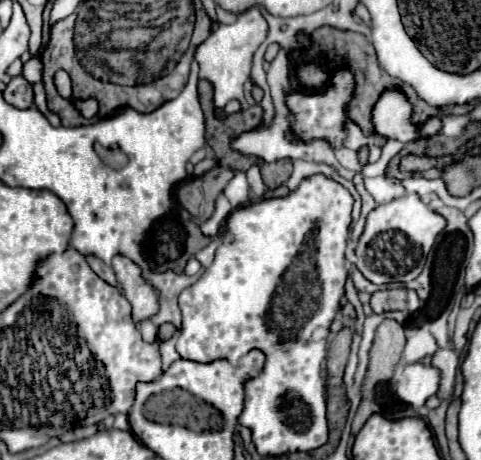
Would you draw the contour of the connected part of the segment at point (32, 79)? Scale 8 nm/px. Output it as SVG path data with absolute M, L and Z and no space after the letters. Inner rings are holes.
M31 58L29 62L23 64L23 78L27 78L29 84L37 84L41 80L41 74L43 74L43 64L39 58Z

